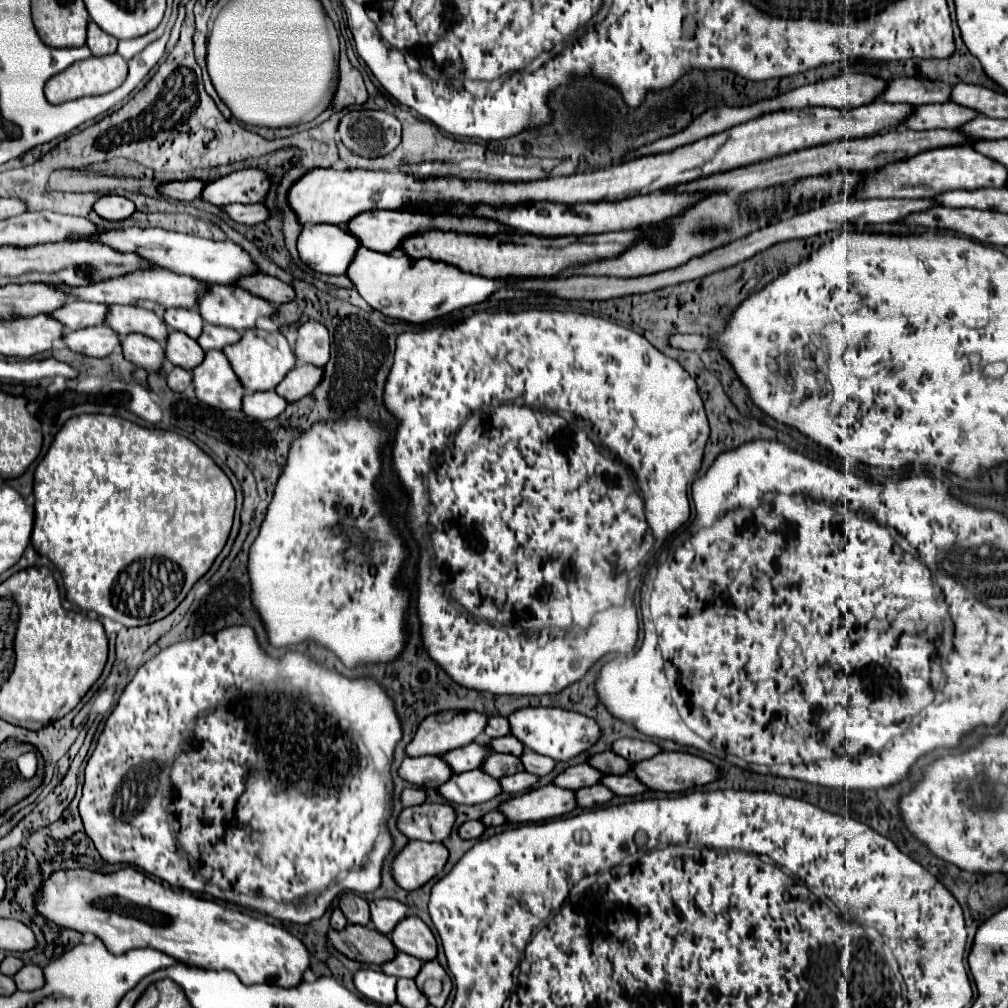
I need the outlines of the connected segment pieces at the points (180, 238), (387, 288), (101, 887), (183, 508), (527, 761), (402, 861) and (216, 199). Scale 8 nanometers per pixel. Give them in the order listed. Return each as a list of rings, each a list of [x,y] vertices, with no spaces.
[[[139,226],[103,230],[97,232],[95,236],[89,236],[87,240],[111,244],[111,248],[115,248],[117,252],[135,252],[143,256],[151,266],[165,268],[171,272],[181,272],[185,276],[195,276],[197,280],[207,280],[215,284],[233,284],[239,276],[249,276],[257,272],[251,256],[241,246],[229,240],[215,242],[215,240],[205,240],[181,232],[169,232],[163,228],[139,228]]]
[[[359,248],[359,252],[355,254],[355,260],[351,260],[345,274],[373,310],[379,310],[385,316],[401,318],[415,324],[483,302],[493,292],[505,288],[499,280],[461,272],[459,268],[445,262],[435,262],[429,258],[413,260],[409,256],[403,256],[401,252],[383,254],[367,248]]]
[[[131,866],[119,868],[117,872],[111,874],[93,872],[85,868],[55,870],[39,886],[33,904],[35,912],[41,918],[57,924],[59,928],[71,928],[77,932],[95,934],[99,940],[103,940],[109,952],[123,954],[133,948],[155,948],[163,954],[169,954],[171,958],[175,958],[185,966],[207,968],[207,970],[231,970],[239,976],[243,984],[275,984],[287,988],[299,984],[303,970],[309,968],[309,952],[287,930],[271,926],[269,922],[253,918],[239,910],[223,908],[221,904],[199,898],[189,890],[163,886]]]
[[[81,414],[69,418],[63,424],[63,428],[55,434],[47,454],[43,456],[43,460],[35,470],[33,496],[35,496],[35,506],[33,506],[35,524],[33,524],[31,544],[37,550],[37,554],[47,556],[61,572],[67,600],[83,610],[93,610],[99,616],[111,618],[123,626],[145,626],[171,614],[183,602],[183,598],[193,588],[193,584],[211,568],[217,554],[223,550],[235,514],[235,490],[231,486],[231,480],[199,446],[195,446],[191,440],[175,432],[141,428],[119,416],[105,416],[105,414]]]
[[[523,750],[521,754],[521,762],[523,762],[523,768],[535,776],[545,776],[553,770],[555,766],[555,760],[547,758],[547,756],[541,756],[537,752],[531,752],[531,750]]]
[[[409,840],[391,862],[393,880],[403,890],[417,890],[443,870],[447,848],[439,842]]]
[[[239,170],[225,178],[207,182],[207,188],[203,188],[203,202],[211,202],[215,206],[225,204],[253,204],[261,202],[265,192],[269,190],[267,174],[261,170]]]

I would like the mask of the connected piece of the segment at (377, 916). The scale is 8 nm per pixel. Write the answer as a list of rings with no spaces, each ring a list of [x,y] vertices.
[[[373,900],[371,902],[371,924],[377,932],[389,934],[401,918],[407,916],[407,906],[397,900]]]

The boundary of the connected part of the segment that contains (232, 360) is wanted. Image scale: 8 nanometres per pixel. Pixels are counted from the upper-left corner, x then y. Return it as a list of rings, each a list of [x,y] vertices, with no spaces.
[[[245,330],[241,334],[239,344],[231,344],[223,350],[223,354],[227,356],[233,372],[237,374],[237,378],[241,380],[243,388],[247,392],[257,392],[257,390],[273,390],[283,378],[285,374],[295,366],[295,354],[289,346],[289,342],[285,340],[285,336],[281,332],[265,332],[265,330]]]

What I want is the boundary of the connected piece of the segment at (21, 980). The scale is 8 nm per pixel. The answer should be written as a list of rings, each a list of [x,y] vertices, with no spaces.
[[[27,964],[13,976],[13,980],[17,990],[37,990],[43,986],[43,970],[35,964]]]

